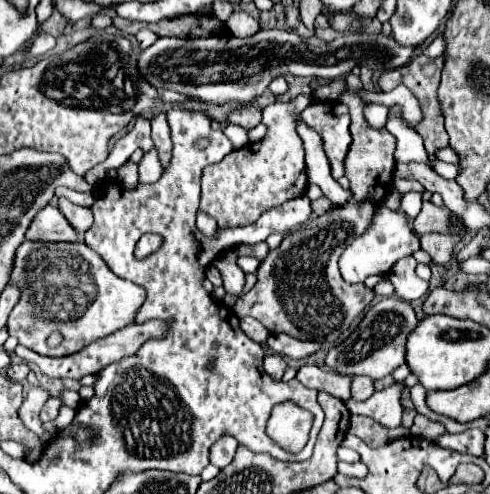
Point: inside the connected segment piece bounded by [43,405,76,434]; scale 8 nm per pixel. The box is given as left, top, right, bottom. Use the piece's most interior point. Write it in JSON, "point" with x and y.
{"point":[66,415]}

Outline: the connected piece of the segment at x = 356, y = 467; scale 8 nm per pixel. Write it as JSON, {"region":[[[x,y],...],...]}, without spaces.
{"region":[[[339,461],[337,464],[338,472],[349,476],[349,477],[356,477],[356,478],[363,478],[367,475],[368,469],[365,464],[362,462],[358,463],[346,463]]]}

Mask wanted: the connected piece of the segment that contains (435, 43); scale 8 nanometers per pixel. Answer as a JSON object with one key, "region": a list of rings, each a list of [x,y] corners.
{"region":[[[437,35],[437,37],[427,45],[427,49],[425,49],[423,53],[429,55],[429,57],[439,57],[439,55],[445,53],[445,47],[447,47],[445,37],[443,37],[443,35]]]}

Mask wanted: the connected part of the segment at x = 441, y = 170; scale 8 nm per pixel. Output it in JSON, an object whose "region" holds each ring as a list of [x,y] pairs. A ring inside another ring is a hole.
{"region":[[[443,161],[433,163],[433,169],[445,179],[455,179],[457,173],[459,173],[459,165],[449,165],[449,163],[443,163]]]}

